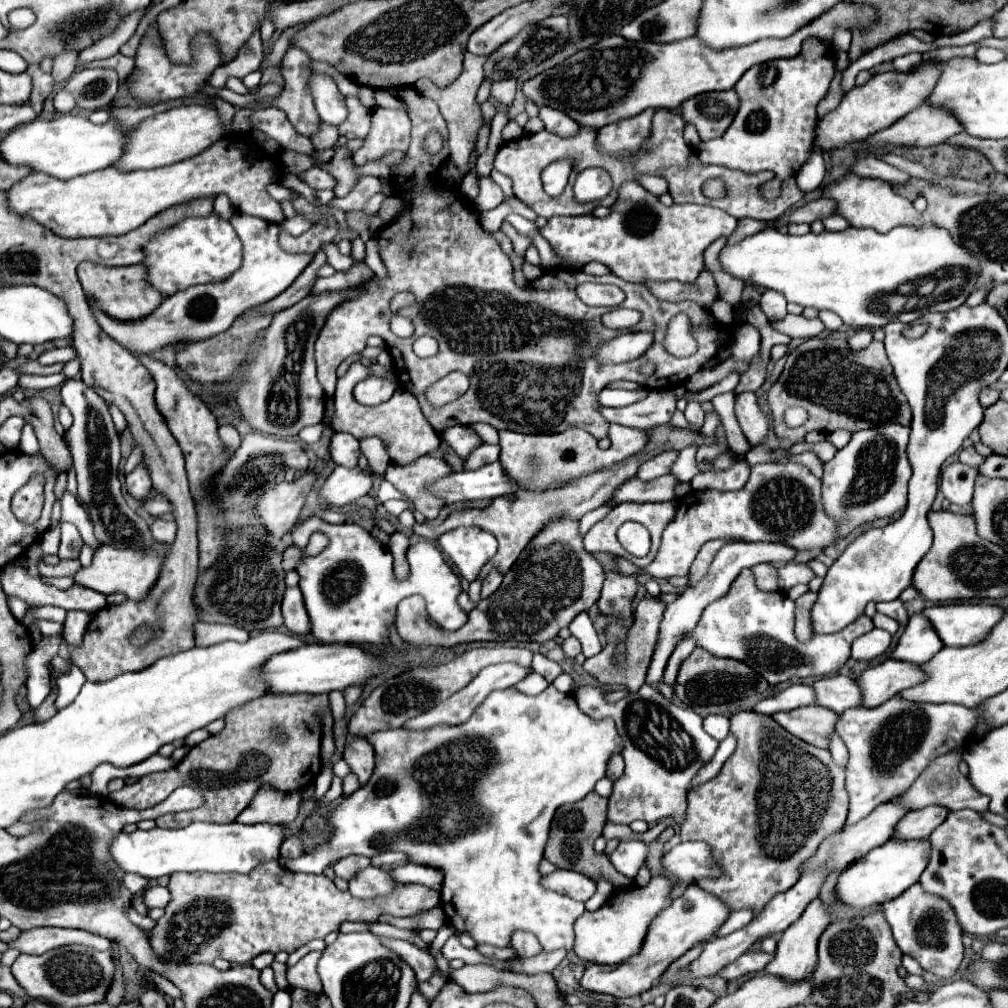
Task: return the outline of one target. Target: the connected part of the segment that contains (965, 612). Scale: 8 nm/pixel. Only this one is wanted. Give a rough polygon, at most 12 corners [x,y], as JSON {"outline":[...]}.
{"outline":[[944,604],[922,614],[944,646],[970,646],[1004,616],[990,604]]}

